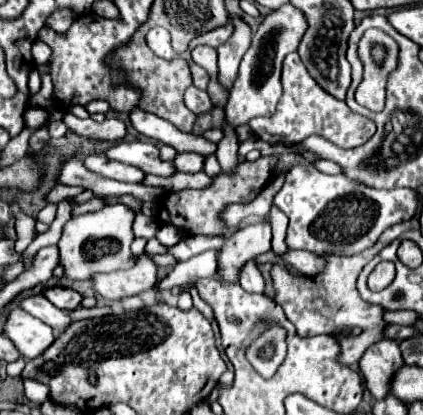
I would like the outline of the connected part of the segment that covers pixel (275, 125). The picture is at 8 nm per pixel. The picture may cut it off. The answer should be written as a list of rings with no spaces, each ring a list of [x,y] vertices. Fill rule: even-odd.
[[[287,54],[285,62],[283,62],[283,100],[277,106],[277,112],[271,118],[253,118],[249,122],[253,134],[257,138],[261,138],[263,142],[269,144],[299,144],[303,142],[307,136],[323,136],[327,140],[331,140],[333,144],[341,146],[341,148],[355,148],[365,144],[373,134],[375,134],[375,124],[361,116],[351,112],[351,108],[333,98],[331,94],[327,94],[307,72],[305,64],[301,62],[299,54]]]

